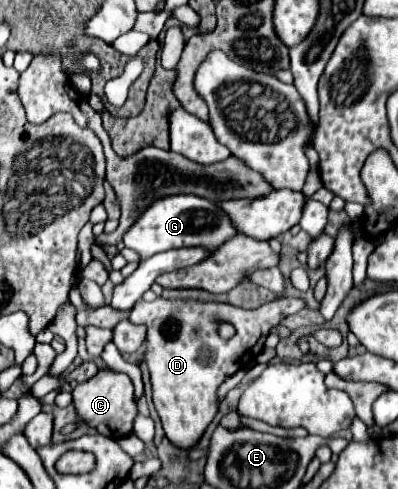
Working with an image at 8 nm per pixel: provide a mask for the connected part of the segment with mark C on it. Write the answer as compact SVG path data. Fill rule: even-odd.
M110 368L98 370L96 376L78 384L72 390L72 396L74 396L74 406L80 414L80 420L86 422L88 426L96 428L102 436L118 440L132 432L132 422L134 422L138 410L134 404L134 386L132 386L132 380L128 374L116 372Z

